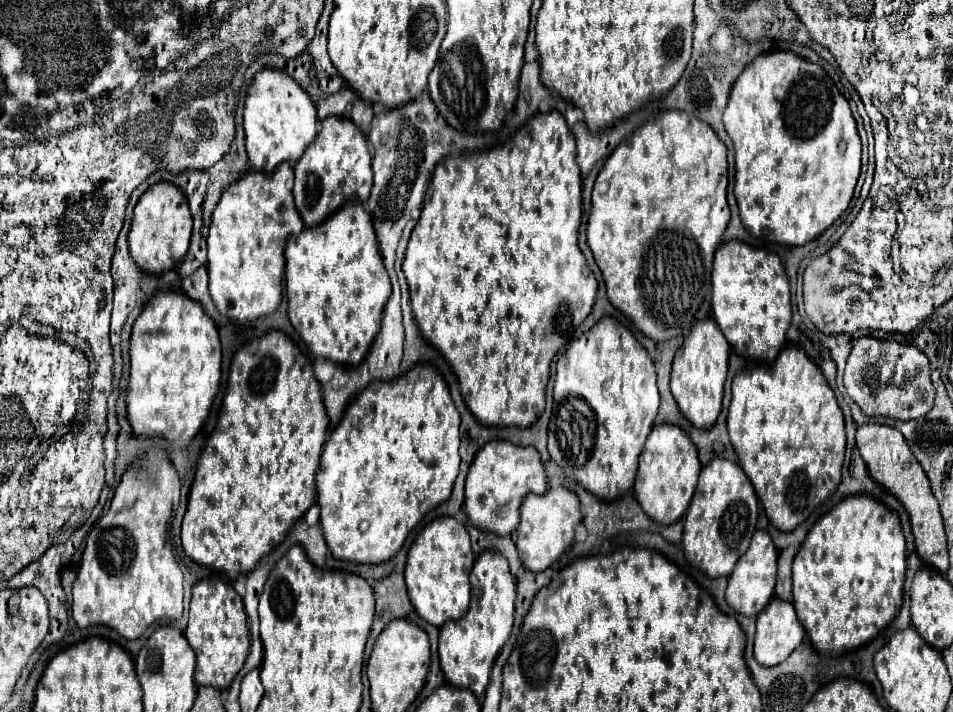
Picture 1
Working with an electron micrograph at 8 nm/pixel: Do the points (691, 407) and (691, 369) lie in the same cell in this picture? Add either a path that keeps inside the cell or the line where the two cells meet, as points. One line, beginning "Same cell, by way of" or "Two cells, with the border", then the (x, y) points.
Same cell, by way of (697, 389)

